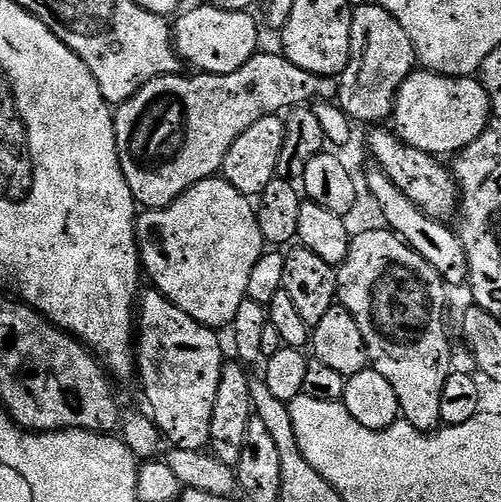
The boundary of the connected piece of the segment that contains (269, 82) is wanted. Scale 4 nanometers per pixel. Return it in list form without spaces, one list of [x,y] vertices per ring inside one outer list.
[[[257,52],[253,58],[246,60],[238,72],[225,74],[206,74],[196,72],[193,78],[184,78],[183,73],[165,74],[163,78],[150,80],[130,100],[115,107],[116,147],[122,176],[130,184],[130,192],[144,210],[166,208],[182,192],[207,178],[215,178],[221,173],[223,162],[231,145],[248,128],[258,124],[271,114],[280,114],[289,108],[312,104],[316,97],[328,102],[337,97],[338,82],[336,78],[322,78],[298,68],[283,54],[262,54]]]

